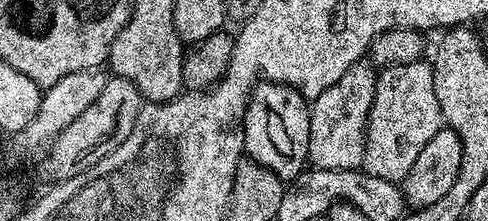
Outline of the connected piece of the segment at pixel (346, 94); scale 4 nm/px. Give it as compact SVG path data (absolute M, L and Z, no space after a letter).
M370 63L348 67L328 91L313 98L310 105L310 134L308 161L311 166L332 169L362 169L366 150L366 119L374 102L378 73Z

